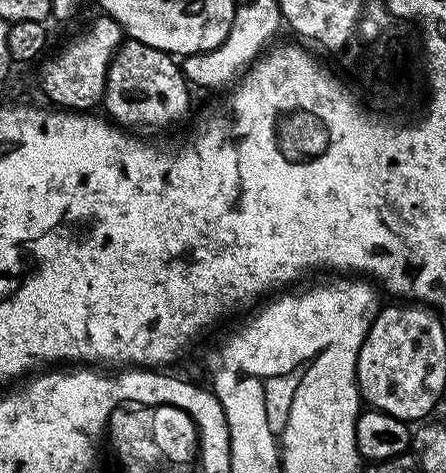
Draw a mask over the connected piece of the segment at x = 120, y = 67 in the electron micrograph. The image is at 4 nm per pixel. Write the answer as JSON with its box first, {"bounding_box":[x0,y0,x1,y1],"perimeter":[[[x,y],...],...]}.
{"bounding_box":[101,38,191,134],"perimeter":[[[127,38],[111,60],[101,108],[120,128],[151,134],[147,132],[171,128],[178,120],[186,118],[187,107],[191,104],[190,90],[176,57],[153,46],[145,46],[145,42]]]}

